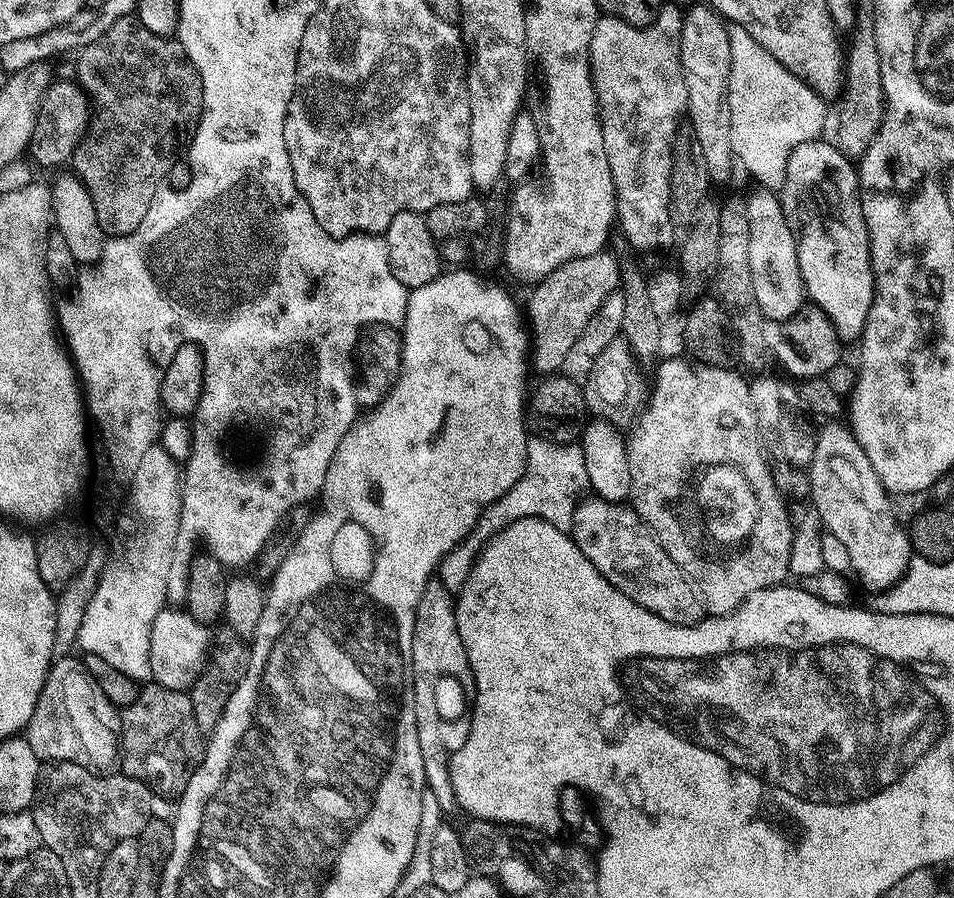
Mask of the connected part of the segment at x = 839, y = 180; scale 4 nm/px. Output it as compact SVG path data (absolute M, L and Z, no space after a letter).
M811 140L792 151L786 162L784 185L778 189L778 195L786 222L796 239L798 270L802 274L807 299L824 313L841 341L856 342L864 333L866 318L870 314L876 293L872 269L873 252L870 250L866 218L862 214L857 165L841 154L835 143L828 141L827 144L826 140Z

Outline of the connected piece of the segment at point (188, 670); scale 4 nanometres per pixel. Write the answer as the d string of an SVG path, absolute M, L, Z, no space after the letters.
M165 606L154 618L150 630L150 670L152 680L170 690L191 689L210 652L209 629L180 606Z

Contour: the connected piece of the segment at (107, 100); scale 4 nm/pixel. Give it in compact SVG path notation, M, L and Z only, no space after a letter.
M124 16L114 22L106 34L79 49L74 59L74 80L84 90L90 115L88 128L72 151L70 168L76 179L86 186L94 202L94 214L98 214L98 226L102 226L105 237L125 236L142 226L142 218L146 218L146 210L161 191L164 175L171 170L172 159L180 143L182 148L196 127L200 75L188 61L186 50L179 40L146 30L146 26L132 16Z

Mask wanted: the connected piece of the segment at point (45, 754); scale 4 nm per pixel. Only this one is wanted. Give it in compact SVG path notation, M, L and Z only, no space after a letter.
M56 658L42 686L38 706L26 729L30 750L42 762L77 764L91 772L108 774L119 765L120 712L102 694L98 682L79 659Z

